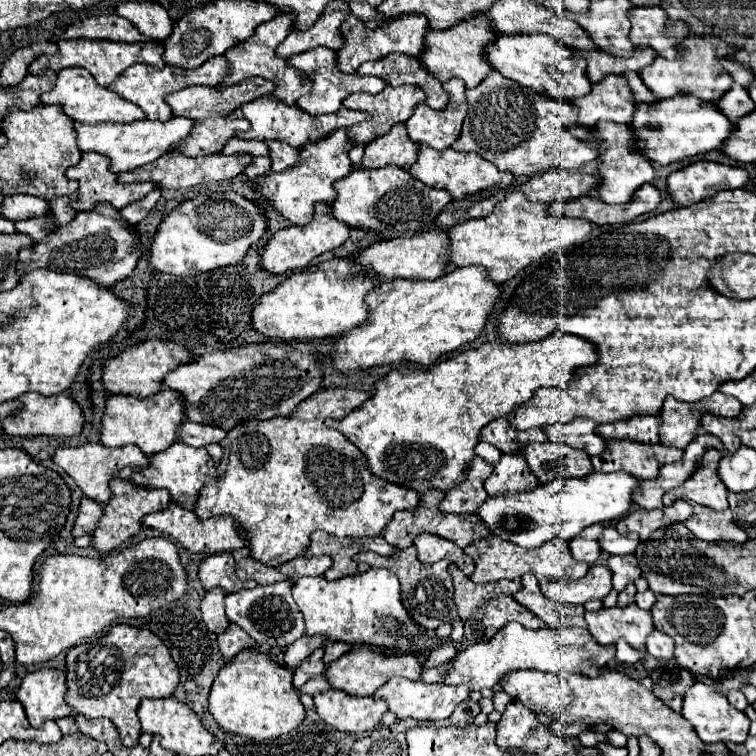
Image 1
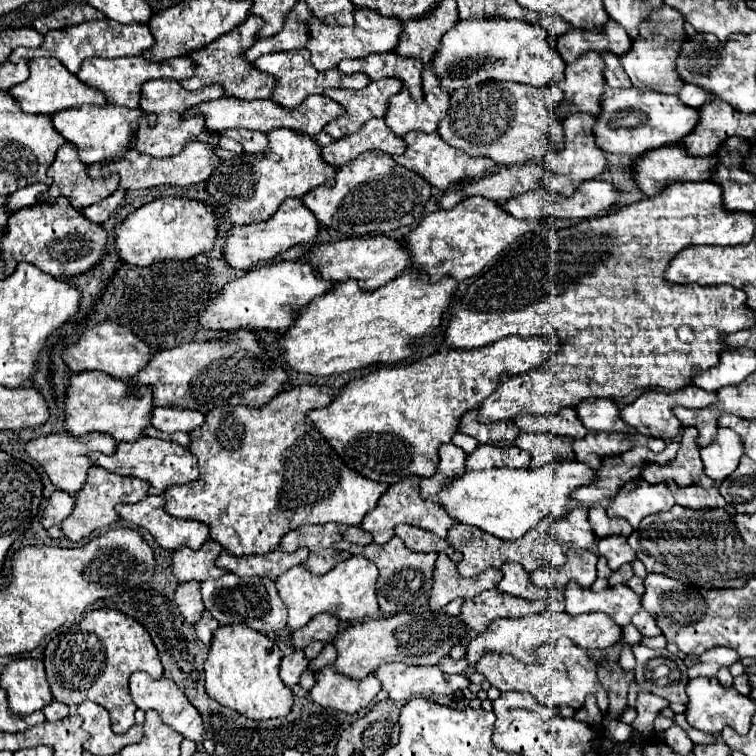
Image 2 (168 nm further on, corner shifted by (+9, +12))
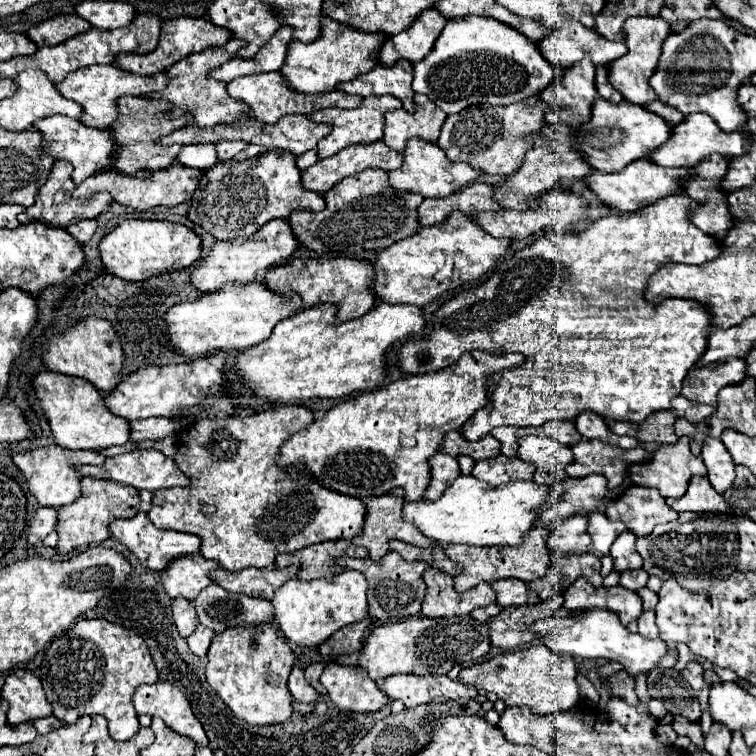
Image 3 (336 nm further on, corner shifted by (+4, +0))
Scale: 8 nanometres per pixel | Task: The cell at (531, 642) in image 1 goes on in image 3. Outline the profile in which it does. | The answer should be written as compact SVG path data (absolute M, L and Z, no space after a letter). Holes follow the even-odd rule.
M591 608L579 616L569 616L569 618L551 616L545 620L537 620L533 624L533 632L543 636L547 646L557 652L565 652L565 654L571 654L577 658L615 660L625 666L625 670L631 678L637 678L641 672L651 670L667 652L667 644L661 638L649 640L649 638L643 638L641 634L631 634L619 622L617 614L609 608Z

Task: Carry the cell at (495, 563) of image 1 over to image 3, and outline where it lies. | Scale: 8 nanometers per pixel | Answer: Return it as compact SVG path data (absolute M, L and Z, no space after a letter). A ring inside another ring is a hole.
M533 526L521 540L519 546L505 546L505 548L473 548L473 546L449 546L445 548L447 556L463 566L463 572L459 576L455 576L455 590L457 592L467 592L471 588L475 588L479 582L495 582L501 578L517 578L523 582L531 582L535 578L545 576L545 572L549 570L551 564L551 556L549 550L545 550L545 540L549 538L549 530L543 526Z

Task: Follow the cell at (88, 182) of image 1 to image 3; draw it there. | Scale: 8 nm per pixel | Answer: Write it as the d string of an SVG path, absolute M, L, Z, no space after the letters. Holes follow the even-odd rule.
M55 162L53 164L53 168L47 176L47 182L41 186L41 190L35 196L35 204L25 210L29 220L37 220L37 222L53 226L53 228L63 228L63 226L79 222L79 220L97 218L113 202L111 196L105 194L105 192L97 194L97 196L89 196L89 198L73 198L71 192L75 188L75 184L71 180L71 170L73 170L73 166L69 162Z

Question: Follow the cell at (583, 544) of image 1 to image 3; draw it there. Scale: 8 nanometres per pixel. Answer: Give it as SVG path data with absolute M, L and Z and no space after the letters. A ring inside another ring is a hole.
M583 514L571 516L563 520L555 530L551 530L551 536L547 538L549 552L559 554L585 554L591 550L591 540L587 532L587 520Z

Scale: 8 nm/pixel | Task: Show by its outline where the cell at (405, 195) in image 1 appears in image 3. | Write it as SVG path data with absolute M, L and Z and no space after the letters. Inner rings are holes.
M379 168L365 170L357 178L345 178L323 196L325 208L321 212L293 212L287 218L299 246L321 256L377 252L397 240L413 236L413 232L421 228L417 222L417 206L423 198L419 194L393 190L389 186L387 172L381 172Z

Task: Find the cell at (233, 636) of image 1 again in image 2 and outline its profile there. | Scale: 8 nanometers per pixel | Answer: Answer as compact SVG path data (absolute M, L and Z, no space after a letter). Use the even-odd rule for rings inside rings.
M204 612L204 616L196 622L196 634L200 636L200 640L204 642L204 644L210 644L212 642L212 636L214 636L214 630L218 628L220 624L218 624L218 620L210 614L210 612Z

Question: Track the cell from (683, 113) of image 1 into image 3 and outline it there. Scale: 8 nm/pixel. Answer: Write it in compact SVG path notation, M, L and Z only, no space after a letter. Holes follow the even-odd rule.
M597 98L591 106L589 122L573 130L575 152L581 158L585 158L585 162L591 164L591 168L603 172L621 172L631 162L645 158L649 150L665 144L665 140L669 140L669 128L671 126L663 118L659 118L653 112L647 112L637 104L629 104L627 100L613 104L609 100Z

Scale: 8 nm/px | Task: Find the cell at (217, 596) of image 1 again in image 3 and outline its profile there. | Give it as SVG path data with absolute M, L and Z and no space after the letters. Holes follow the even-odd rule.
M175 598L173 600L173 620L175 620L175 626L179 630L179 636L183 636L183 638L191 636L195 626L199 624L193 602L189 602L185 598Z

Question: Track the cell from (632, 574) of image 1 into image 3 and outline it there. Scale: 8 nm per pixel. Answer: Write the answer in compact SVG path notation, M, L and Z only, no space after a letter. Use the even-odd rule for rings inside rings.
M625 530L615 542L613 542L613 548L611 548L611 558L615 562L615 570L617 572L623 572L623 570L635 570L635 568L641 568L641 556L635 548L635 540L637 536L633 536L633 532Z

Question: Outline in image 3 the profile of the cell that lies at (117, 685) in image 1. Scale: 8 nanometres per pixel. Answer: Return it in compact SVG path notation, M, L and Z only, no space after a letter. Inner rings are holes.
M105 618L79 620L73 628L57 636L47 646L39 670L45 696L53 706L53 716L63 724L73 724L83 714L101 714L107 720L111 738L119 742L129 740L139 730L139 720L131 702L135 688L159 680L145 640Z

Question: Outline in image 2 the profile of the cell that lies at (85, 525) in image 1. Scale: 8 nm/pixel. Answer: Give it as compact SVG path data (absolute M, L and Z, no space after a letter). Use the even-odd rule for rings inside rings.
M56 490L46 502L46 510L42 518L44 528L50 528L52 524L60 524L62 520L66 520L72 514L74 504L76 504L76 498L72 494L64 490Z

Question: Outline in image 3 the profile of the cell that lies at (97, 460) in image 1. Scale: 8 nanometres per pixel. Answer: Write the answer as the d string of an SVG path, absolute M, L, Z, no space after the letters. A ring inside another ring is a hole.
M57 444L37 448L37 450L31 450L31 452L23 452L23 454L13 454L11 460L23 472L23 476L29 484L29 492L37 498L39 506L59 508L59 506L71 504L73 500L77 500L77 494L81 494L81 488L79 488L81 476L71 464L67 464L65 448L61 448Z

